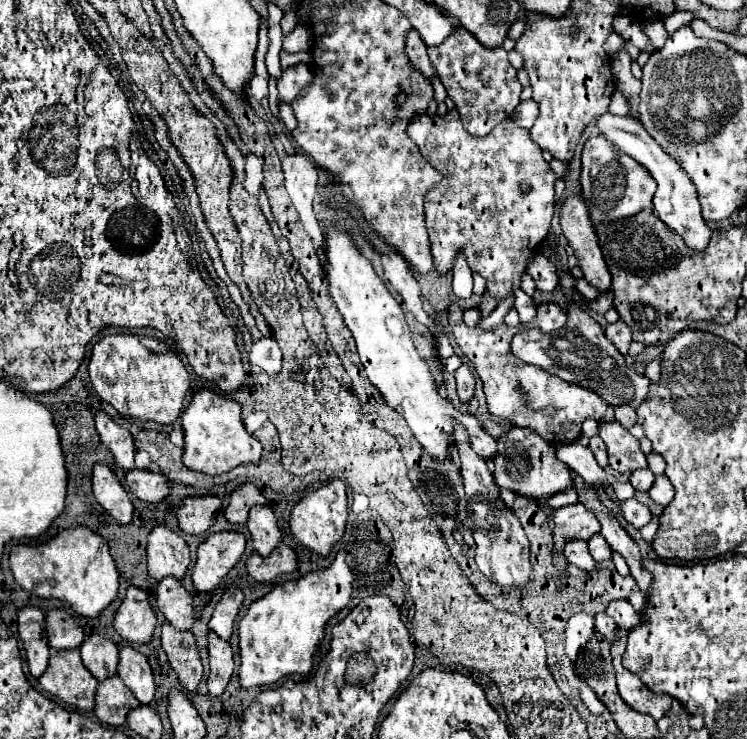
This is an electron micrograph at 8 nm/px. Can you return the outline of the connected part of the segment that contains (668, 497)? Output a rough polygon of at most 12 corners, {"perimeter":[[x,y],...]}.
{"perimeter":[[665,474],[655,476],[649,496],[665,508],[675,488]]}

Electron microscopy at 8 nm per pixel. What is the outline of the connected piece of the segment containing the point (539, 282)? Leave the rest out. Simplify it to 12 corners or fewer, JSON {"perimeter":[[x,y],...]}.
{"perimeter":[[539,252],[529,260],[527,274],[537,290],[559,286],[555,264]]}

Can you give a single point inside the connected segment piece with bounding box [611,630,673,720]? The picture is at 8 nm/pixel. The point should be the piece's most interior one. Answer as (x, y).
(640, 698)

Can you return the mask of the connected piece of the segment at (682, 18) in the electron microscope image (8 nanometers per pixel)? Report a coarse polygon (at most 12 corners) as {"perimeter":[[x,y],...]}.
{"perimeter":[[675,12],[663,18],[667,32],[673,34],[677,28],[695,20],[689,12]]}

